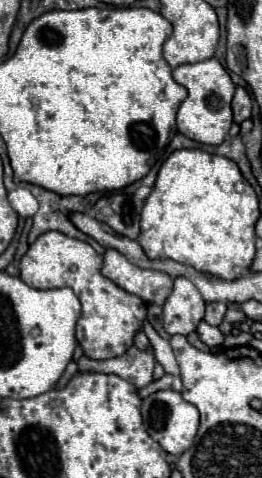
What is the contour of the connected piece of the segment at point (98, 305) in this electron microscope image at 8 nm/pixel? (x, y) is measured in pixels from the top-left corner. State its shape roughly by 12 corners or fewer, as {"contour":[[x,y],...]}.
{"contour":[[60,231],[20,259],[34,289],[70,287],[90,359],[134,345],[146,303],[102,273],[102,255]]}

